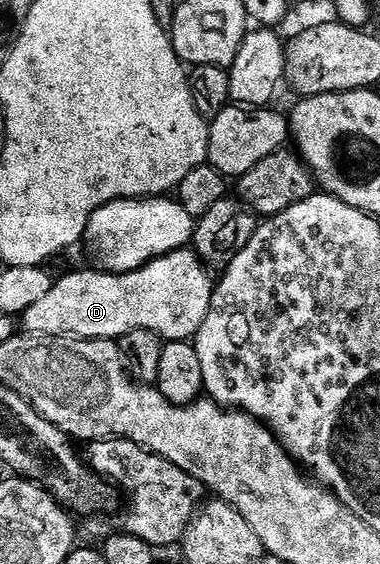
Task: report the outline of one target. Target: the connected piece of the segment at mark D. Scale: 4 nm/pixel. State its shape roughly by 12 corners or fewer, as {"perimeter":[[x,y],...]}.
{"perimeter":[[189,247],[58,276],[27,333],[197,336],[214,284]]}

